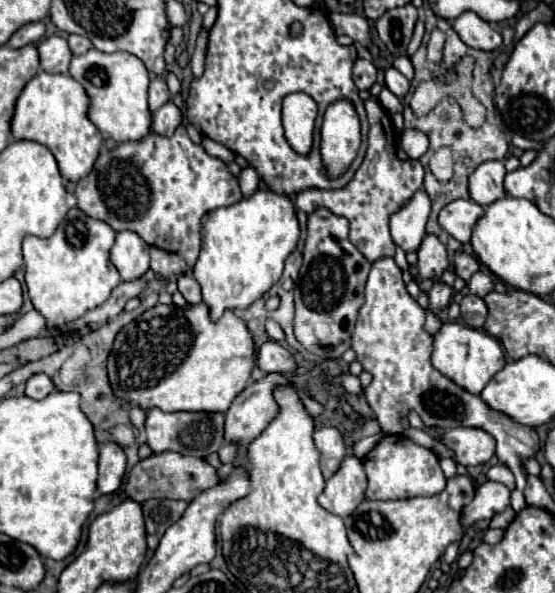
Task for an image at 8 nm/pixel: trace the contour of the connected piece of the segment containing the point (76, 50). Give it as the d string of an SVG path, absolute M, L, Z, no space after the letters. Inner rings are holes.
M69 34L67 36L67 44L69 44L69 48L71 48L71 52L75 56L85 54L89 48L93 48L91 42L89 42L89 38L83 38L83 36L77 36L77 34Z

